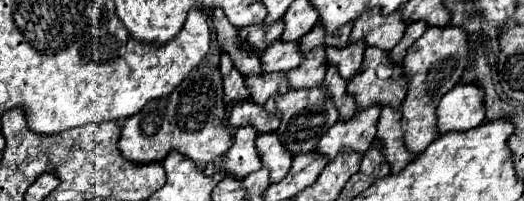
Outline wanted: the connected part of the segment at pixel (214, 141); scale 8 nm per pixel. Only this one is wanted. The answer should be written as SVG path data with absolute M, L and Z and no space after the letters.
M203 62L169 94L167 98L159 98L157 102L145 104L141 114L125 120L121 138L119 138L119 152L135 164L151 164L161 162L167 158L169 152L177 150L187 156L193 164L205 166L215 158L223 156L231 144L233 136L229 126L225 124L227 106L223 104L223 84L219 66L211 66Z

